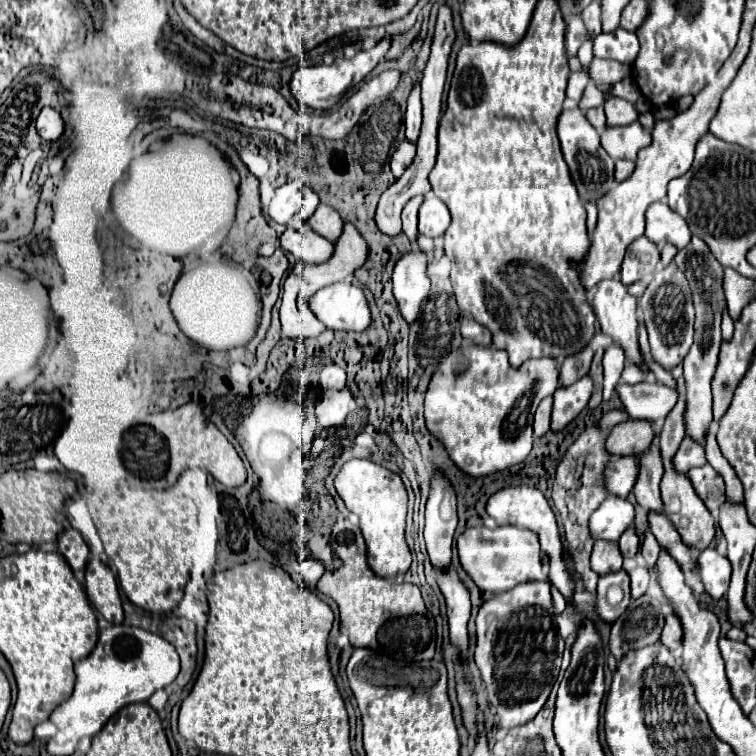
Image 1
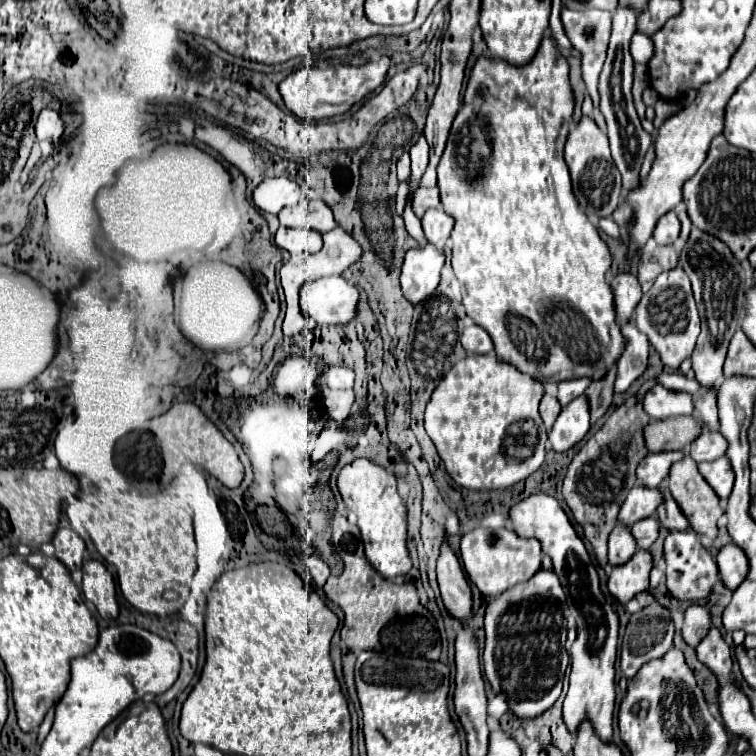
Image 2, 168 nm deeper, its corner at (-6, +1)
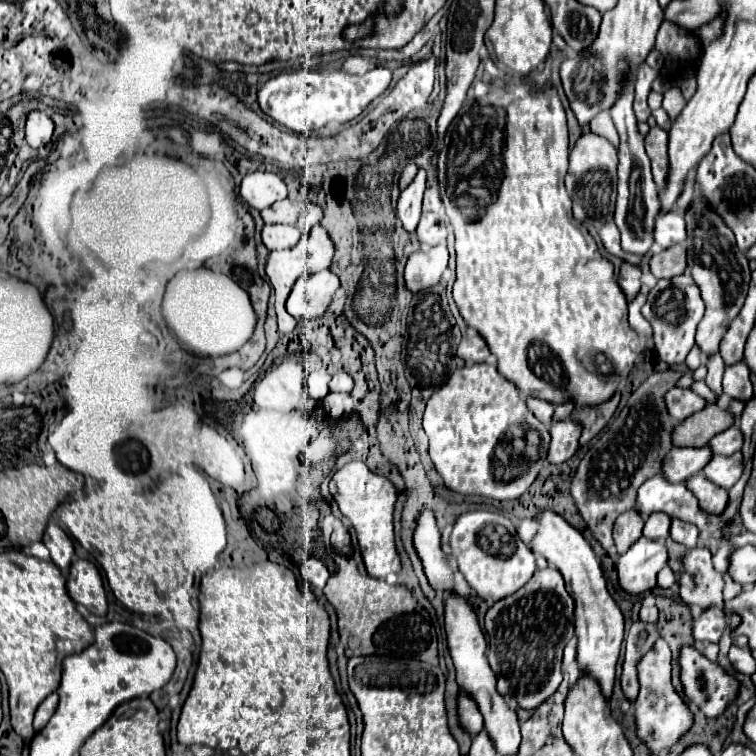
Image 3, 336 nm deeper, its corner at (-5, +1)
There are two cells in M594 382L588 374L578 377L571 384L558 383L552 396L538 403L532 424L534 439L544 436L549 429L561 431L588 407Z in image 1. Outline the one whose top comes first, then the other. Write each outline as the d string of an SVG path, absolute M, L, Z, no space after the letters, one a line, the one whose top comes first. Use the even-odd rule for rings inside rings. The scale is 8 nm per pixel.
M588 374L578 377L571 384L558 383L552 395L551 430L561 431L588 407L594 382Z
M546 396L538 403L532 424L534 439L544 436L551 429L552 396Z

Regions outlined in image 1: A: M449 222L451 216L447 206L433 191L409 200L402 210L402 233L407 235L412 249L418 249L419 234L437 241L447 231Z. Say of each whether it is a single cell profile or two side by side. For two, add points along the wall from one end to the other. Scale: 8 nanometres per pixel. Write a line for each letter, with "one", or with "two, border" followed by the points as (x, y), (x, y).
A: two, border (424, 195), (417, 210), (417, 229), (419, 233)

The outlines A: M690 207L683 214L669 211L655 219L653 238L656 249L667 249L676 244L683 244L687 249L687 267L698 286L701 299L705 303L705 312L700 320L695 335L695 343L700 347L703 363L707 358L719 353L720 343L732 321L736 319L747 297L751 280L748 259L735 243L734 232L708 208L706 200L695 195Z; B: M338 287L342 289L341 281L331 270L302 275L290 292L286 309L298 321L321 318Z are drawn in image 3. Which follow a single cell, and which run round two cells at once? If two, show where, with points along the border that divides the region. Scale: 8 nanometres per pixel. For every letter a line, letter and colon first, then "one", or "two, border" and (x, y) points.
A: two, border (684, 215), (686, 231), (684, 244)
B: one

